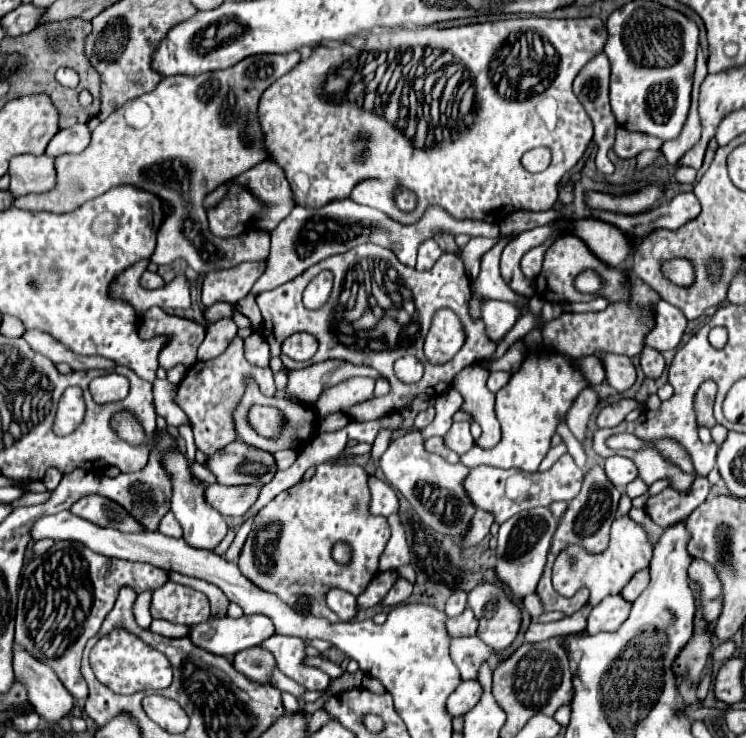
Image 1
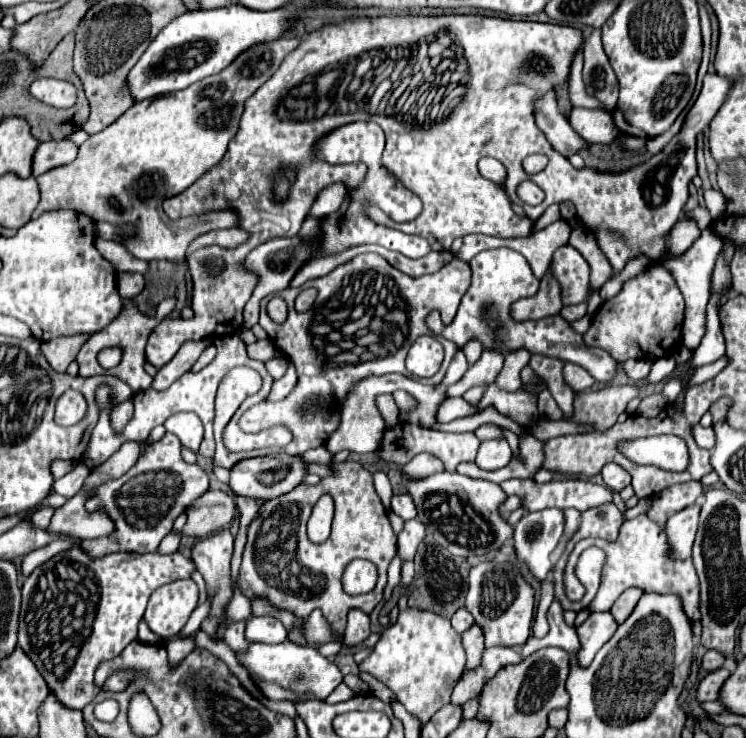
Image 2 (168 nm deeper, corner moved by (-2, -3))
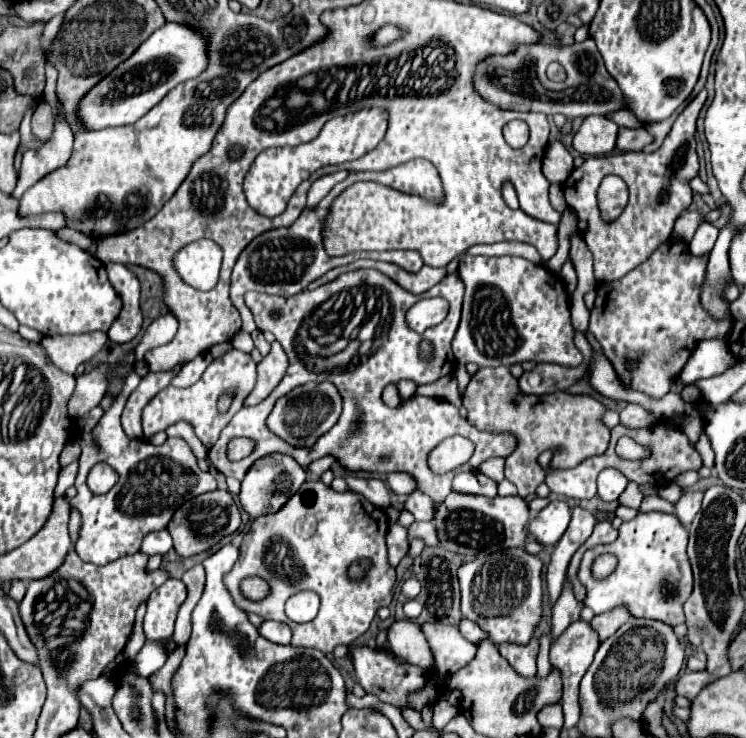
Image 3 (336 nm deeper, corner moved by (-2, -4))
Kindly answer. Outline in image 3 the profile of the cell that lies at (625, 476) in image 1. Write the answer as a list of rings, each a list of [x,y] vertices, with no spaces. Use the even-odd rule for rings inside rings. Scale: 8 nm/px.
[[[606,468],[598,476],[598,496],[606,502],[618,500],[618,496],[628,486],[628,480],[622,472],[614,472],[614,468]]]

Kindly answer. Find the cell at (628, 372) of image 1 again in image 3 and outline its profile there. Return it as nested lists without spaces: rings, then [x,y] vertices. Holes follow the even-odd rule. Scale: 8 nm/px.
[[[462,256],[458,274],[466,286],[462,320],[452,340],[452,352],[458,364],[474,362],[478,366],[512,366],[524,360],[534,360],[556,362],[572,368],[582,362],[582,354],[574,346],[575,330],[570,322],[568,294],[560,276],[518,256]]]

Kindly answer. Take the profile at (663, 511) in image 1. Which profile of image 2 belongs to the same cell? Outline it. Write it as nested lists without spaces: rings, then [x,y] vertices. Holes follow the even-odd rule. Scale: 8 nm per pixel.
[[[688,481],[688,483],[680,483],[680,485],[670,485],[664,491],[660,491],[660,495],[656,495],[652,499],[652,507],[648,511],[648,517],[660,525],[666,523],[668,519],[668,511],[676,513],[682,507],[694,505],[702,499],[702,485],[700,481]]]

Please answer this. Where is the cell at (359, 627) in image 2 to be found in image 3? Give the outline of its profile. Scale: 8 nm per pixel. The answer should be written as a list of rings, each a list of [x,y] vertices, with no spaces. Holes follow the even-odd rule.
[[[350,646],[348,654],[354,662],[354,670],[356,670],[356,678],[358,678],[360,686],[368,694],[376,694],[382,702],[402,708],[402,706],[406,706],[406,694],[412,690],[420,690],[426,684],[426,674],[420,666],[414,666],[408,662],[398,664],[396,656],[388,650],[376,650],[370,646]]]

